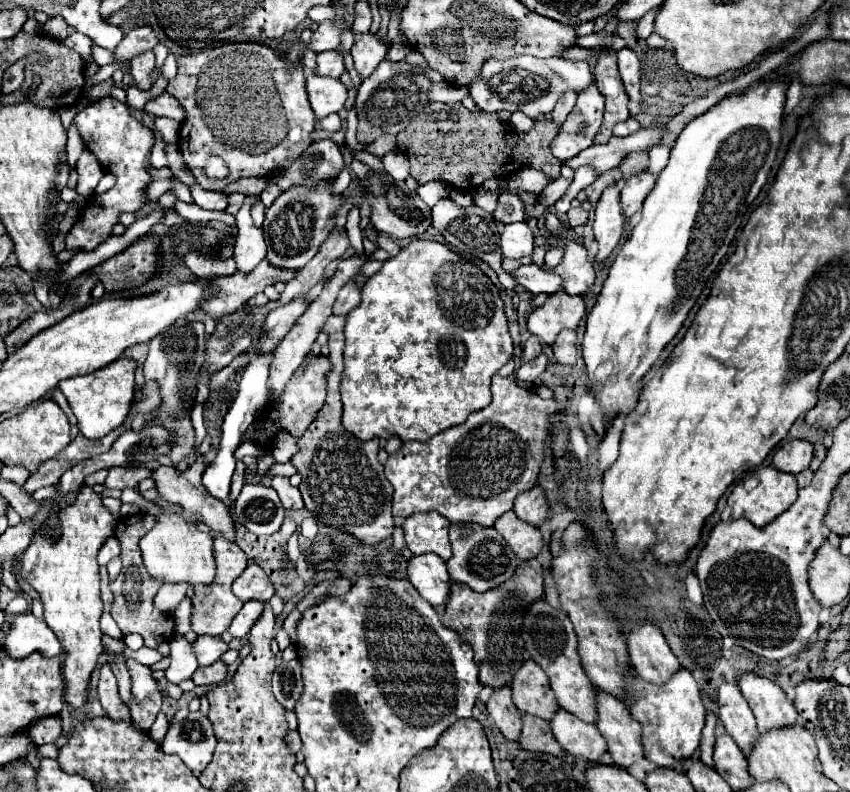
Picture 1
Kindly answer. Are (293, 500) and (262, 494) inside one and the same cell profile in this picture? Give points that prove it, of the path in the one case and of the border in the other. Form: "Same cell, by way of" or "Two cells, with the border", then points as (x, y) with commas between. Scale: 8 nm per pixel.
Two cells, with the border (271, 486), (276, 490), (276, 493), (278, 493), (278, 495), (280, 496), (281, 502), (284, 504), (284, 507), (287, 510)

